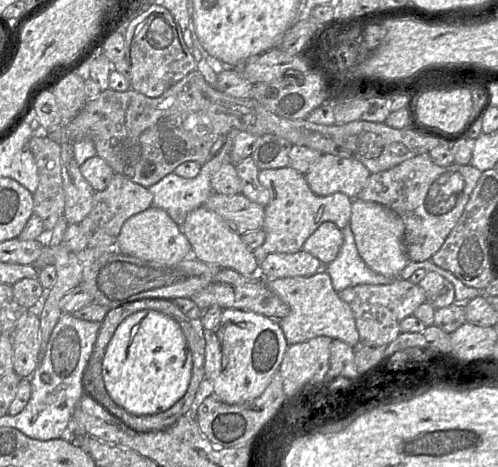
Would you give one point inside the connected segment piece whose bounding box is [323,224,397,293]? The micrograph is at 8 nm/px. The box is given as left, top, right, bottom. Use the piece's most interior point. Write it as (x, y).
(348, 269)

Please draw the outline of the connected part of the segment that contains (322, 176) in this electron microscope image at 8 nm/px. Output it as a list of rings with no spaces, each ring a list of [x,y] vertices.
[[[322,154],[305,173],[305,179],[312,192],[318,196],[343,193],[351,199],[357,199],[370,174],[357,160]]]

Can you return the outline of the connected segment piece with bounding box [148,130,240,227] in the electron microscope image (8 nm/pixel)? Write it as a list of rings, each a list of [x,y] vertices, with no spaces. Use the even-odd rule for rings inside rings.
[[[232,130],[228,133],[220,151],[211,160],[201,165],[199,174],[196,177],[183,178],[172,172],[150,186],[148,190],[153,195],[152,206],[165,210],[170,218],[179,227],[182,227],[187,215],[191,211],[203,206],[209,195],[213,192],[211,179],[223,164],[230,162],[230,152],[234,139],[239,132],[239,130]]]

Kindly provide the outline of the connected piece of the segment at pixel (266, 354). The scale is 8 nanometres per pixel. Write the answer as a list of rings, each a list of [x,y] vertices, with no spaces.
[[[234,308],[223,309],[218,325],[211,331],[205,330],[205,341],[205,375],[213,384],[214,396],[229,405],[243,404],[259,397],[278,371],[289,346],[278,320]]]

